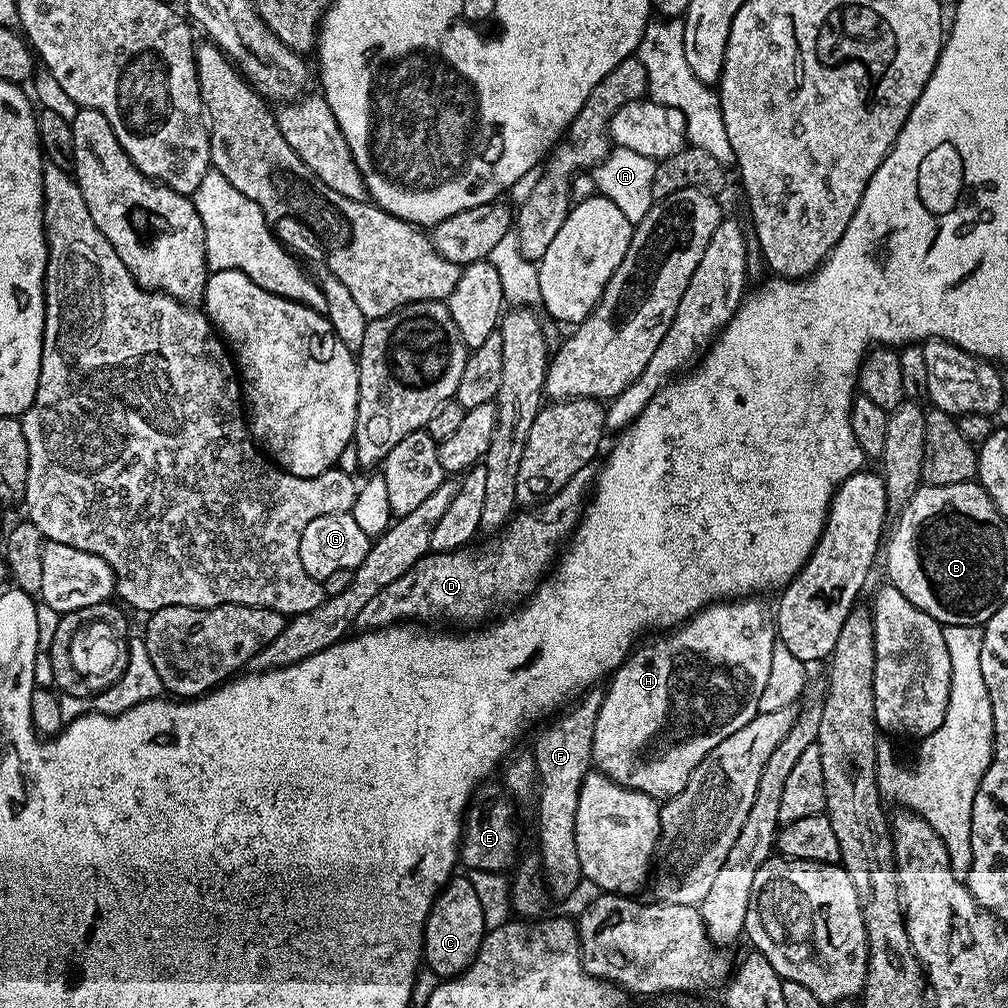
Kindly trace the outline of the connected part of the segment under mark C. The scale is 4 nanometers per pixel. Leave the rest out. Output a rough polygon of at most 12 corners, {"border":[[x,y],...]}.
{"border":[[467,875],[441,888],[424,923],[423,963],[461,976],[484,941]]}

